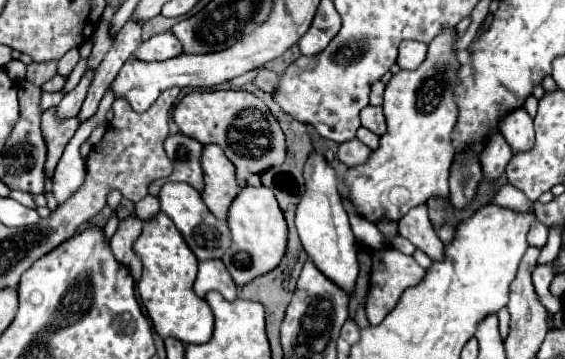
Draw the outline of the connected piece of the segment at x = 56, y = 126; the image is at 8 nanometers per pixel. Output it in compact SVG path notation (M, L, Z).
M50 109L42 115L42 131L46 137L46 145L48 145L48 159L46 159L46 175L52 179L54 170L62 153L64 147L68 145L68 141L74 137L76 129L78 129L78 119L68 119L68 121L56 121L54 117L56 109Z

